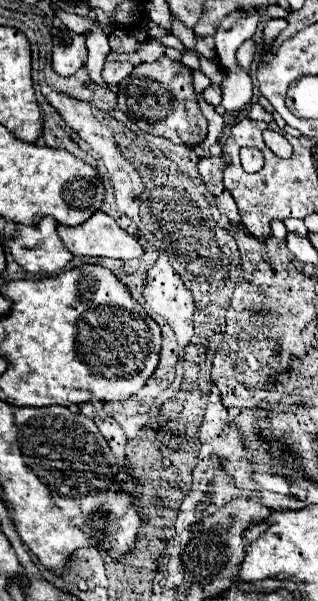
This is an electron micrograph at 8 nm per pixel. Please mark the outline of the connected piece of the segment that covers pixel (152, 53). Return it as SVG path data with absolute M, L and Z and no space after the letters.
M150 38L150 40L142 42L142 44L138 44L138 50L136 50L136 53L117 54L110 52L106 60L120 62L128 61L136 66L141 62L156 62L156 60L164 54L164 50L166 50L166 48L164 48L160 42L156 42L156 40Z

